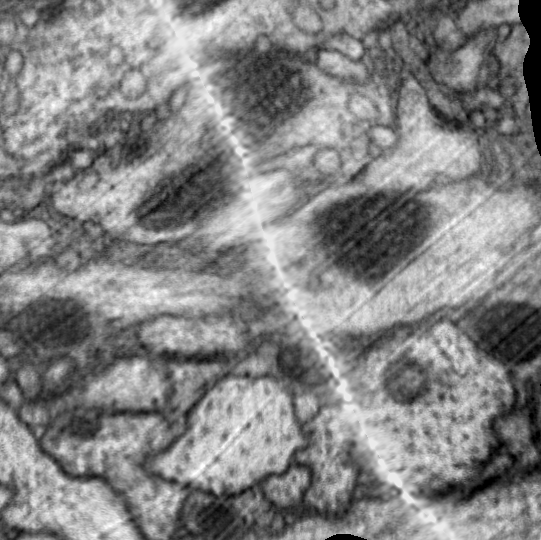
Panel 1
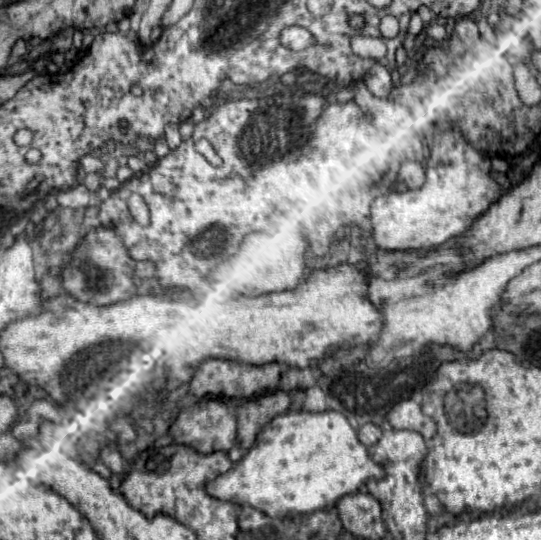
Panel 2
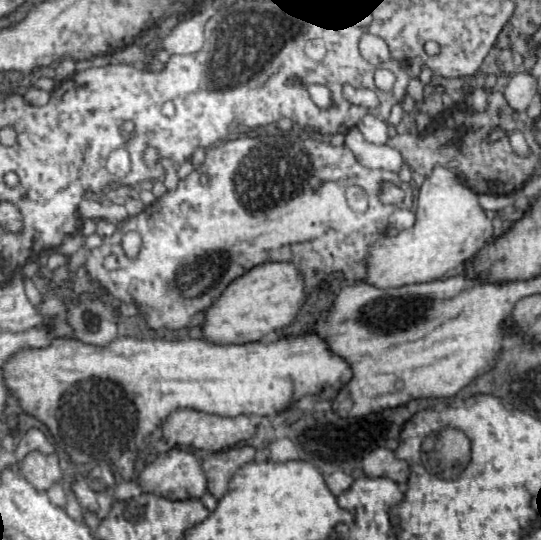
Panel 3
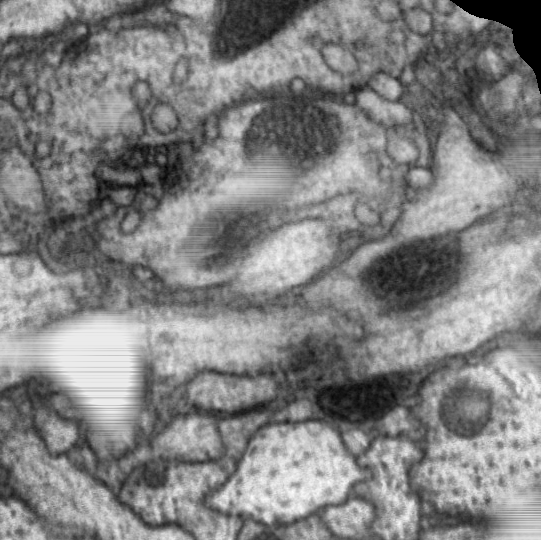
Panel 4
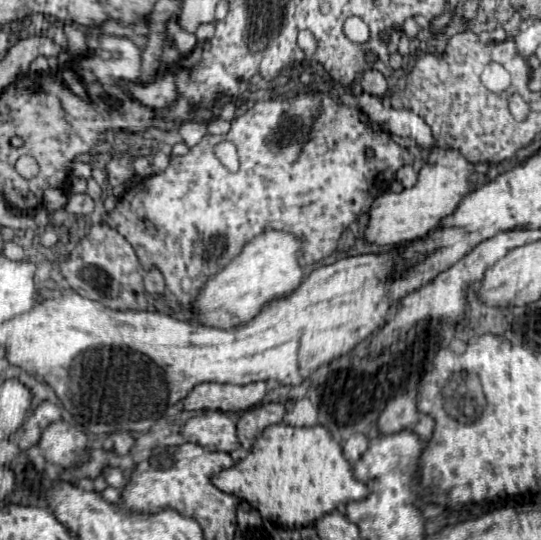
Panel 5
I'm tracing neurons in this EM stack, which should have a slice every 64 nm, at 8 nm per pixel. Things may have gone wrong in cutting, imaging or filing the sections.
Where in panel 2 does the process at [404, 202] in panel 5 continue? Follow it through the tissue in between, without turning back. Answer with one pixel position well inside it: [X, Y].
[459, 183]

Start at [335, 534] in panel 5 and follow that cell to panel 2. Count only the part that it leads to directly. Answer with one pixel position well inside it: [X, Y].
[361, 515]

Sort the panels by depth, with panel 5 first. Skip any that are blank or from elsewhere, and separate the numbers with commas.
5, 2, 3, 4, 1

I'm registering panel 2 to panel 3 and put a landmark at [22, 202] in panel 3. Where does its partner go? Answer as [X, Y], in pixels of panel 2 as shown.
[33, 158]

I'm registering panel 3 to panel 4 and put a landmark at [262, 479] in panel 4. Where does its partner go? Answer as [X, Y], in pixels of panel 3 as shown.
[242, 519]

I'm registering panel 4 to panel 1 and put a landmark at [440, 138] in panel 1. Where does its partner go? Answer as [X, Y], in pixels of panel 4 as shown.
[482, 171]

